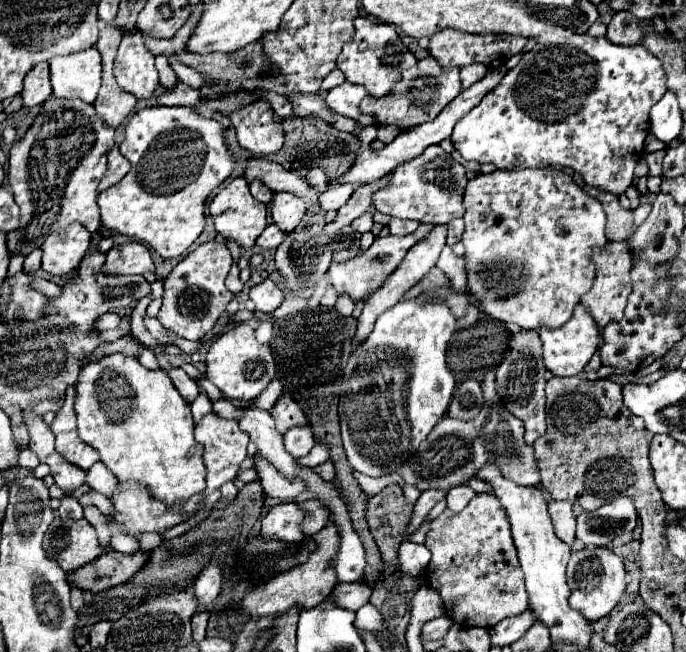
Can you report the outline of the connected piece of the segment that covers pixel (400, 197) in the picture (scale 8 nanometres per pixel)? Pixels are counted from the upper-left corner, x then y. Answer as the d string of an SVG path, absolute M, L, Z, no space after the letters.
M430 148L424 150L424 156L402 164L392 174L392 182L372 196L372 206L382 214L408 218L416 222L428 224L448 224L454 218L464 216L464 188L466 188L466 172L464 166L458 164L454 158L430 158Z

